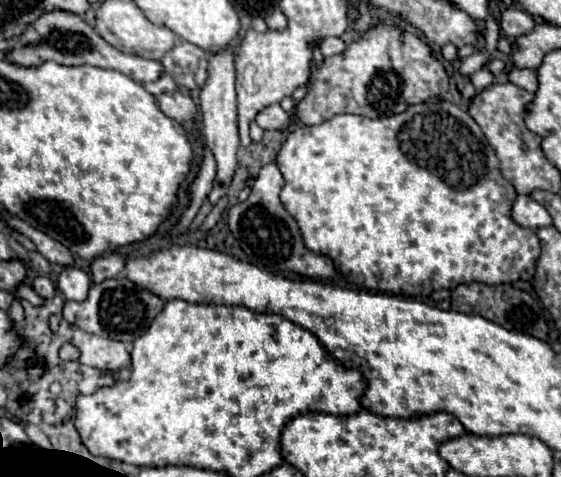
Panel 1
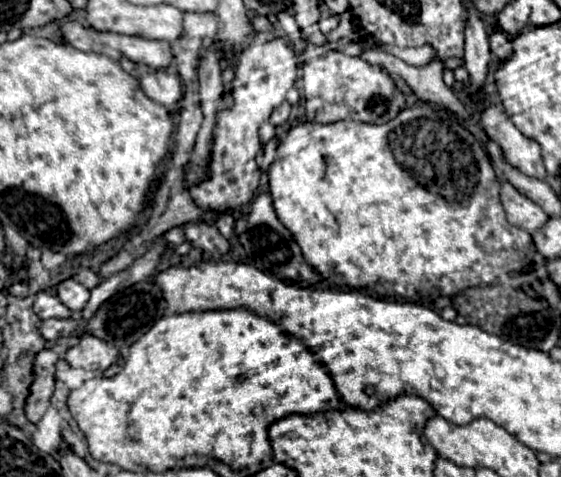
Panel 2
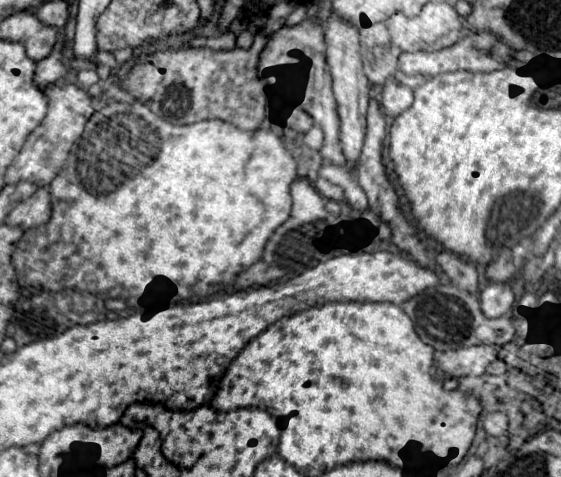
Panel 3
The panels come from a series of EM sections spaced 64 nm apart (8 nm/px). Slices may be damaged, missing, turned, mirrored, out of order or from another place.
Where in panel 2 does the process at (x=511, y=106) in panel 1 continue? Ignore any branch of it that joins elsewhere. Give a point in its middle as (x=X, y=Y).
(x=518, y=151)

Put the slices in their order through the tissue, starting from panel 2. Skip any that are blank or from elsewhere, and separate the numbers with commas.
2, 3, 1

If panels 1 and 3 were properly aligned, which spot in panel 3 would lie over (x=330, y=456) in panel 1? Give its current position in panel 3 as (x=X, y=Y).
(x=230, y=447)

